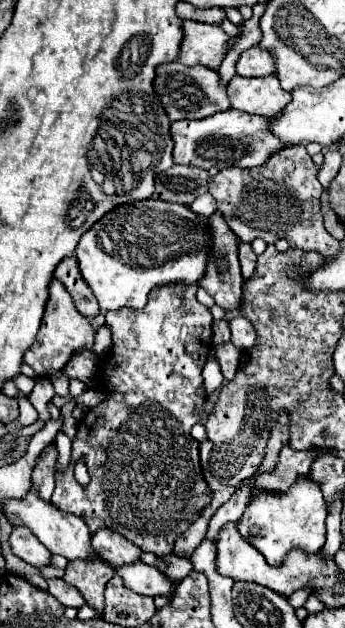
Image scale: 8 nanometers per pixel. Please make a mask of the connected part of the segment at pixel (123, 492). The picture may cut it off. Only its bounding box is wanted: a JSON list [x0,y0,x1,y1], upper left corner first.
[53,283,211,557]

